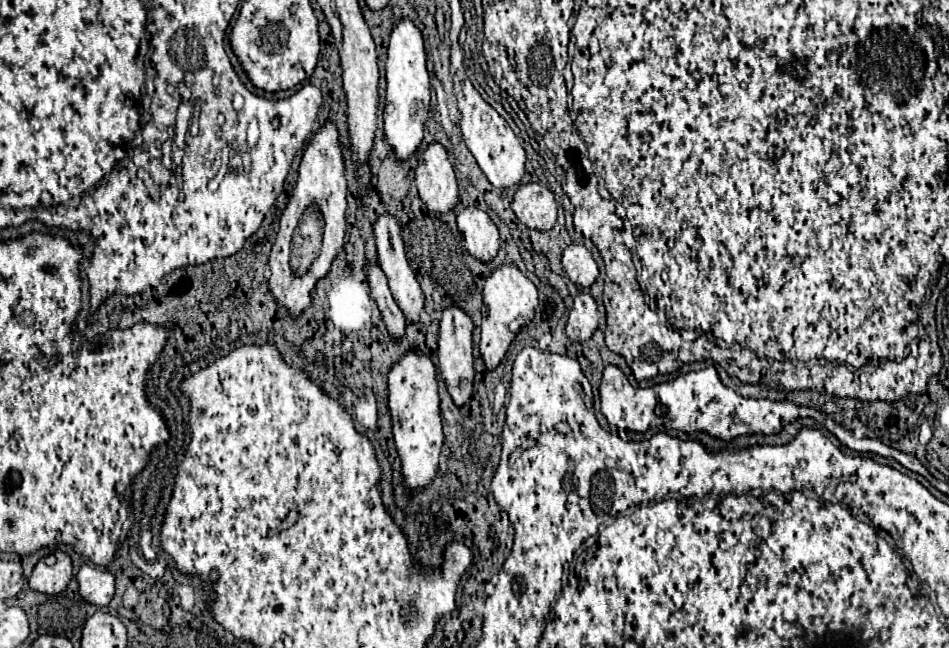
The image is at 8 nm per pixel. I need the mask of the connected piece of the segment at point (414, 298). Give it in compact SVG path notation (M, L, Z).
M382 214L376 220L376 224L374 224L374 234L376 234L378 262L380 262L380 268L384 270L386 278L388 278L388 284L390 284L394 300L398 302L400 310L404 312L404 316L410 322L420 324L420 312L424 308L424 292L420 290L416 274L412 272L412 268L408 264L408 258L406 258L406 252L404 252L404 242L402 242L402 236L400 236L400 224L398 224L398 220L394 216L390 216L390 214Z

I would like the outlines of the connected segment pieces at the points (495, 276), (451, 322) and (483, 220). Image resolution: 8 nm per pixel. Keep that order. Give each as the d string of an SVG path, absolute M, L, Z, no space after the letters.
M500 266L498 270L494 270L488 276L488 280L484 284L484 306L486 306L486 316L484 316L484 324L482 324L480 352L482 352L486 368L494 370L500 364L500 360L504 358L512 340L516 338L516 334L510 332L510 328L508 328L510 322L514 322L516 318L532 320L534 310L538 306L538 290L516 266Z
M448 308L442 312L440 340L438 340L438 366L440 366L440 376L456 406L464 406L472 396L472 382L474 382L472 330L474 330L472 320L468 316L464 316L464 312L460 312L460 308Z
M474 206L458 214L458 230L464 236L464 248L480 262L490 262L500 250L498 228L484 210Z

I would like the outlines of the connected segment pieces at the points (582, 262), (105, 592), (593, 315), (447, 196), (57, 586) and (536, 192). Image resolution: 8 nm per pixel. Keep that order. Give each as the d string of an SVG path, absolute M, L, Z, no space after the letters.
M570 244L562 254L562 268L566 276L580 288L590 288L598 278L598 266L592 254L578 244Z
M82 564L78 572L78 592L80 596L96 606L108 606L114 596L114 576L102 568Z
M584 290L574 298L574 306L568 316L566 336L570 340L586 342L598 328L598 308L594 298Z
M430 144L416 168L416 186L430 212L446 214L458 204L458 182L442 144Z
M54 550L46 558L38 560L32 576L28 578L28 584L34 592L40 594L60 594L66 590L70 578L72 578L70 556L64 554L62 550Z
M542 184L520 186L512 200L518 220L534 230L550 230L556 224L556 202L552 192Z

